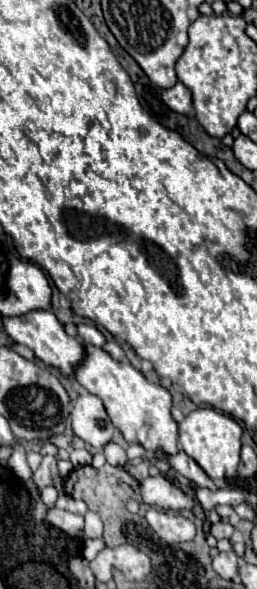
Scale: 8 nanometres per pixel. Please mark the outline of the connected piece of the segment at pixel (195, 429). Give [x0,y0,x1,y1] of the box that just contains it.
[179,407,241,483]

